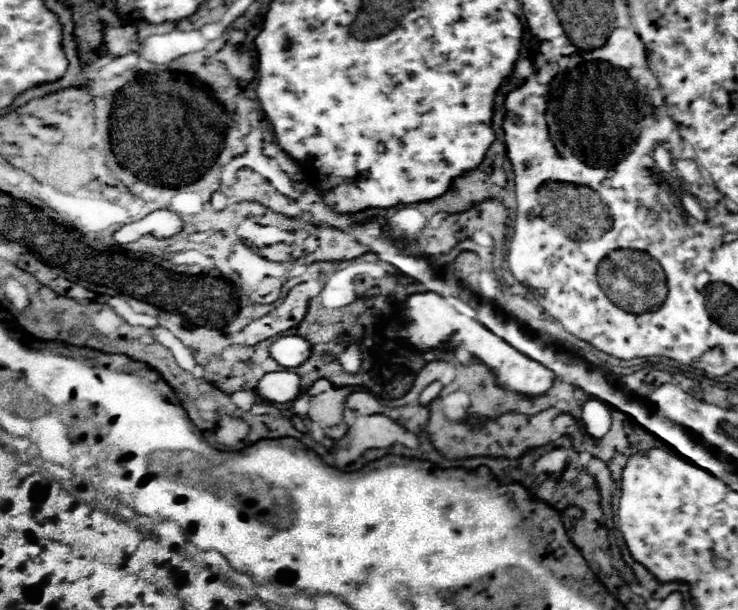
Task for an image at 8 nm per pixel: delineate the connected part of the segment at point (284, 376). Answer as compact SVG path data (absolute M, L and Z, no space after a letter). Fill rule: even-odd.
M290 369L266 373L258 383L258 393L274 403L288 403L300 393L300 377Z

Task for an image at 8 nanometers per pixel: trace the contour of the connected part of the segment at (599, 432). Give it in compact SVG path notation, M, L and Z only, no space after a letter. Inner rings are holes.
M590 399L582 407L581 414L582 423L586 427L586 431L600 439L608 433L610 425L612 425L612 417L610 417L610 407L598 399Z

